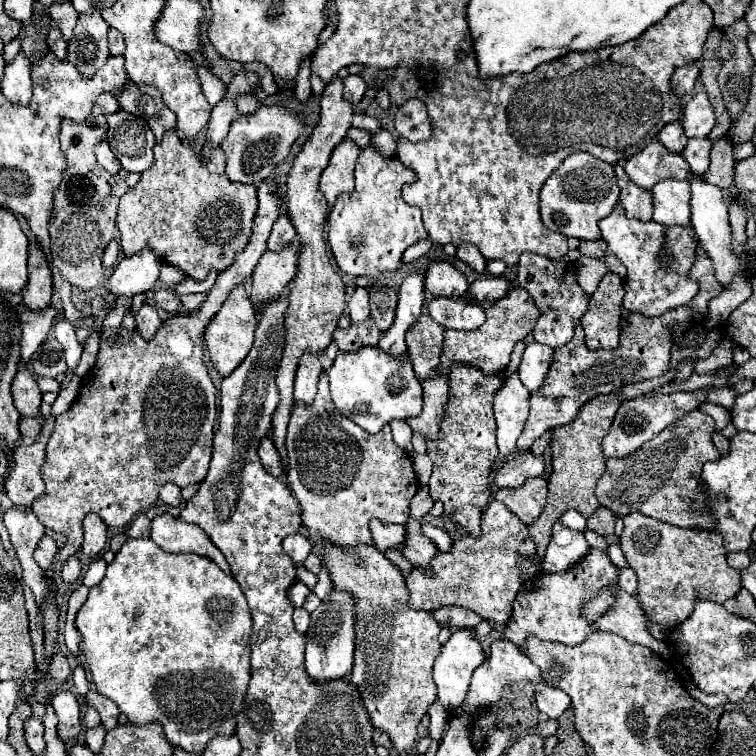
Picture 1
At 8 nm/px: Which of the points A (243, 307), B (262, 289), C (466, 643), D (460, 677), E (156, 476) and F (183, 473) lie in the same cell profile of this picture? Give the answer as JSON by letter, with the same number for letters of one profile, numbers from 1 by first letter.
{"A":1,"B":2,"C":3,"D":3,"E":4,"F":4}

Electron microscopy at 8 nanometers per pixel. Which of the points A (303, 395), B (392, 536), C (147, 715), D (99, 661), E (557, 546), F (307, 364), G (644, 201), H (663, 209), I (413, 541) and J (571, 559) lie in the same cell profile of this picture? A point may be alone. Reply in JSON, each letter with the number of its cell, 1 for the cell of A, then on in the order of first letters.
{"A":1,"B":2,"C":3,"D":3,"E":4,"F":1,"G":5,"H":6,"I":7,"J":4}

